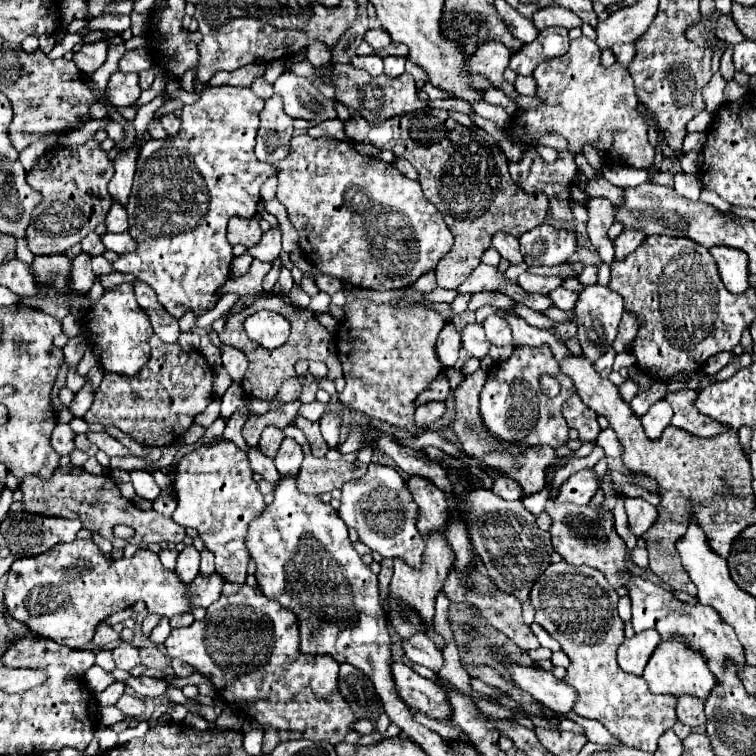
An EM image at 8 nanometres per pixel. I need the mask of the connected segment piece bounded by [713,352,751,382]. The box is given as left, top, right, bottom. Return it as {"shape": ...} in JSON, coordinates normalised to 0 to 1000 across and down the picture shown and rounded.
{"shape":[[[983,466],[983,471],[970,471],[967,479],[943,497],[943,503],[946,503],[946,505],[948,505],[948,503],[962,503],[962,500],[967,500],[978,487],[985,487],[985,484],[991,484],[991,481],[993,481],[993,471],[991,471],[988,466]]]}

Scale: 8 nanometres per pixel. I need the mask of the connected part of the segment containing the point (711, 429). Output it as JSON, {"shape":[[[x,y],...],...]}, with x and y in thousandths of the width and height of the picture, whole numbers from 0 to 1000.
{"shape":[[[901,513],[893,519],[882,519],[877,524],[877,529],[882,529],[890,540],[888,563],[930,579],[962,571],[964,566],[956,566],[956,561],[946,561],[946,556],[935,556],[935,550],[919,542],[919,524],[922,524],[922,516],[914,516],[914,513]]]}

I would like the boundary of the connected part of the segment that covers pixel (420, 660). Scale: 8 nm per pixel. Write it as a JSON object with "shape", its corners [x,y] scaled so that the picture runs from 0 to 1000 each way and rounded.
{"shape":[[[565,839],[546,841],[544,849],[533,852],[533,860],[549,878],[565,881],[573,889],[581,889],[586,881],[586,862],[570,844],[565,844]]]}

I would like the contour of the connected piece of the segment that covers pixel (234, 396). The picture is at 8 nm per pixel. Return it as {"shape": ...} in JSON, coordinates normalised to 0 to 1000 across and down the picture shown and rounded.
{"shape":[[[308,505],[298,519],[298,524],[292,526],[292,556],[300,558],[316,540],[321,540],[321,534],[324,534],[324,519],[316,505]]]}

